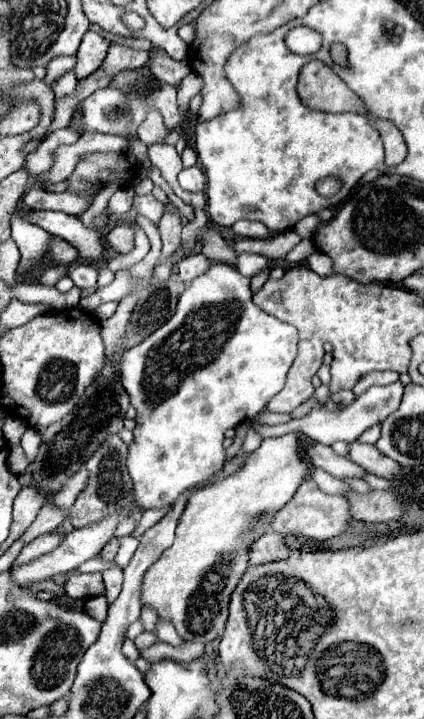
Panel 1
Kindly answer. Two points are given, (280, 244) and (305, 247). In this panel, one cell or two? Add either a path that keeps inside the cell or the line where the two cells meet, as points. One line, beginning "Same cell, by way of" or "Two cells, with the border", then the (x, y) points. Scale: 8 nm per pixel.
Two cells, with the border (285, 260), (286, 255), (290, 253), (290, 251), (301, 241), (301, 239)

